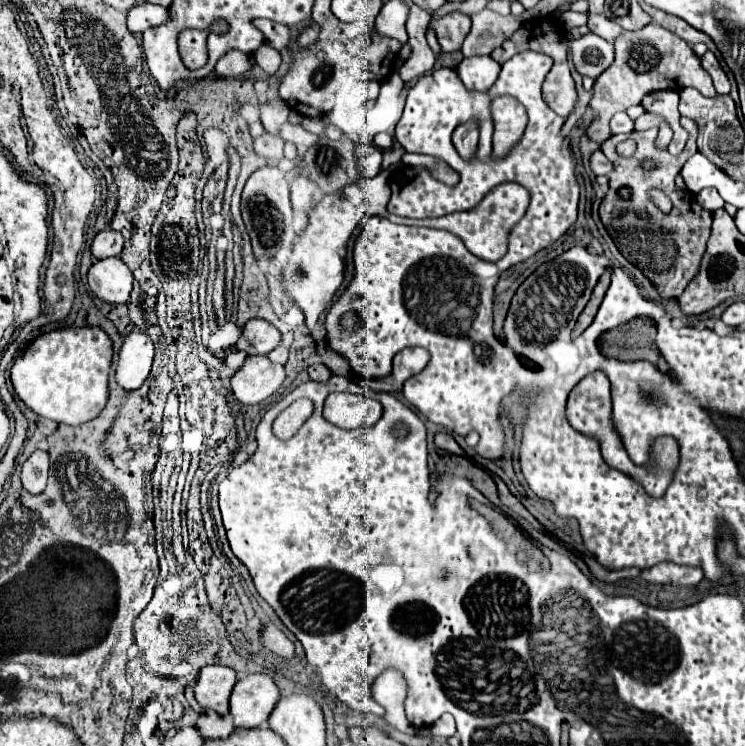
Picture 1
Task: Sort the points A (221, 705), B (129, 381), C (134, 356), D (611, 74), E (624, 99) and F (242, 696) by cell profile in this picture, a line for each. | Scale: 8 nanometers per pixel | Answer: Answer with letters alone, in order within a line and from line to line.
A
B C
D E
F

